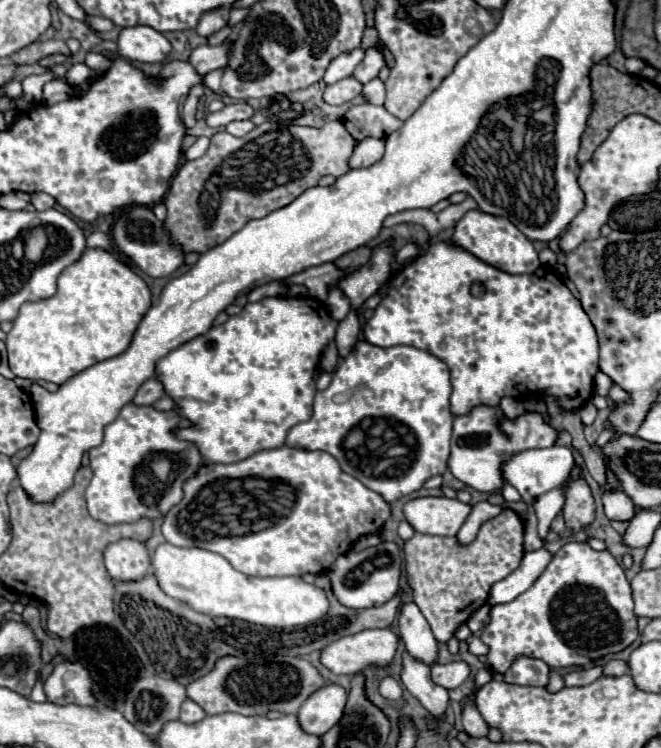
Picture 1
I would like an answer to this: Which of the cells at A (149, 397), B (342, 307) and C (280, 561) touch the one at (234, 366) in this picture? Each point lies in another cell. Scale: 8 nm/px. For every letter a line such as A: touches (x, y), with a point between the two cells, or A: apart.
A: touches (161, 385)
B: touches (328, 311)
C: touches (243, 459)

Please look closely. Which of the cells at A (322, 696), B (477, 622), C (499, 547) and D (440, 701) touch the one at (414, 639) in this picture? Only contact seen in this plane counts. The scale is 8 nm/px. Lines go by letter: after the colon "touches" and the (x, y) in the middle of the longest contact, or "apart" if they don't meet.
A: apart
B: apart
C: touches (427, 622)
D: touches (416, 657)

